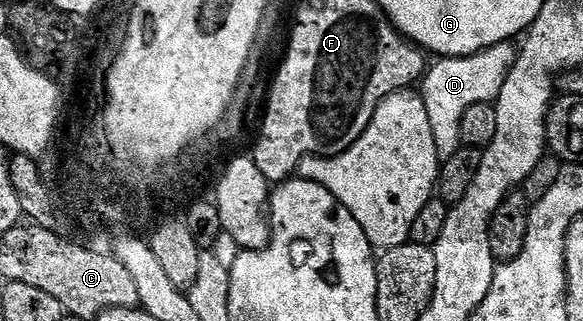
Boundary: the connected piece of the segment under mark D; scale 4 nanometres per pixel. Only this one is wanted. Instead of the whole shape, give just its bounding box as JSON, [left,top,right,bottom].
[420,41,519,159]

